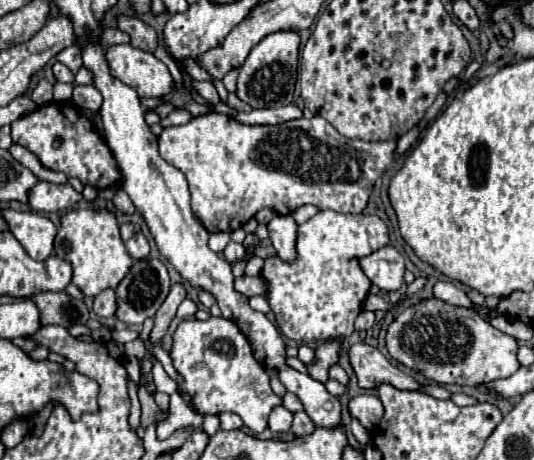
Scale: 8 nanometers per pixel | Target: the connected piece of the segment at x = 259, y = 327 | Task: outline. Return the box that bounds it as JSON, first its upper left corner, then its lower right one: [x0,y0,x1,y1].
[84,45,340,427]

